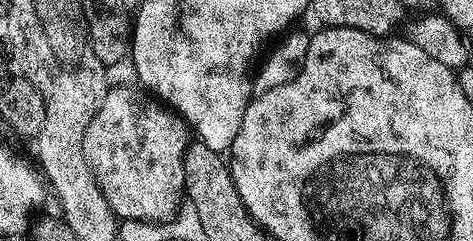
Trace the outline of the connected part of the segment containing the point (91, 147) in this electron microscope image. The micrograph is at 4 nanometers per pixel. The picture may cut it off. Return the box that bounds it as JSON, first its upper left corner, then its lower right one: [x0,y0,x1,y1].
[84,84,190,223]

